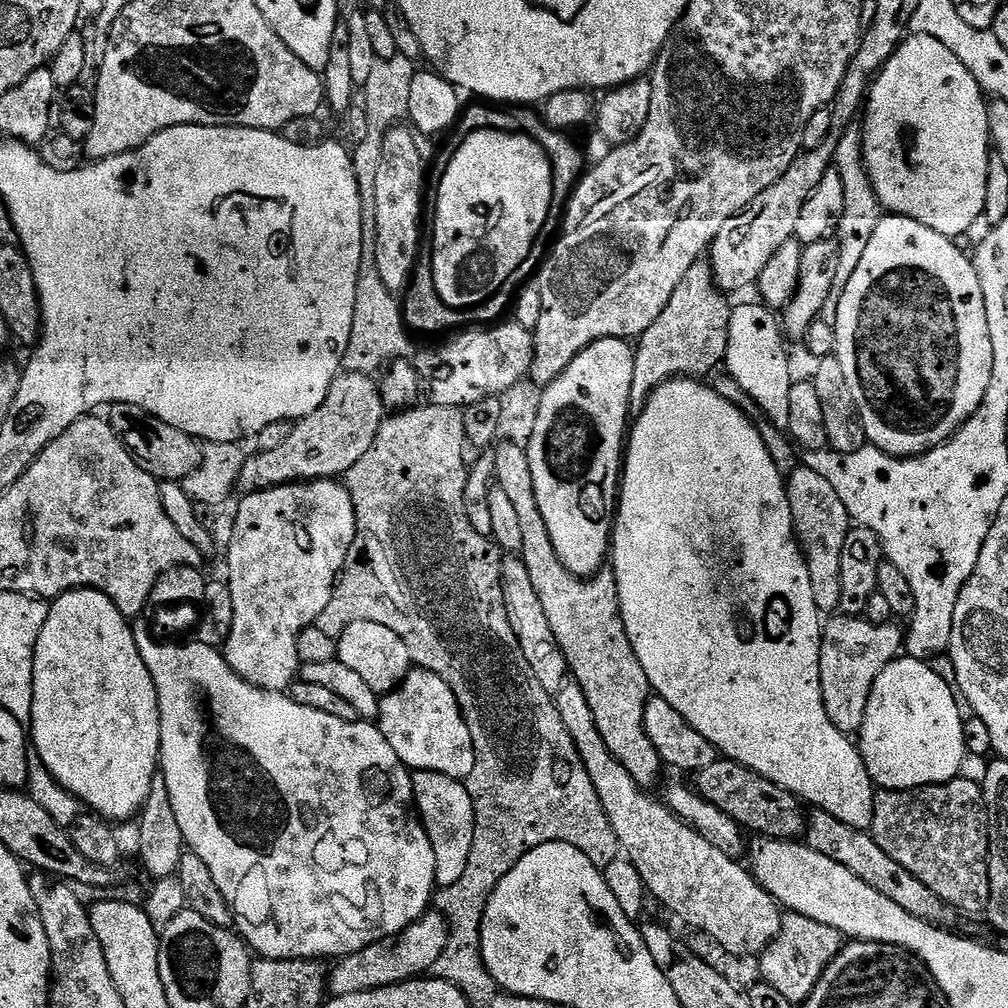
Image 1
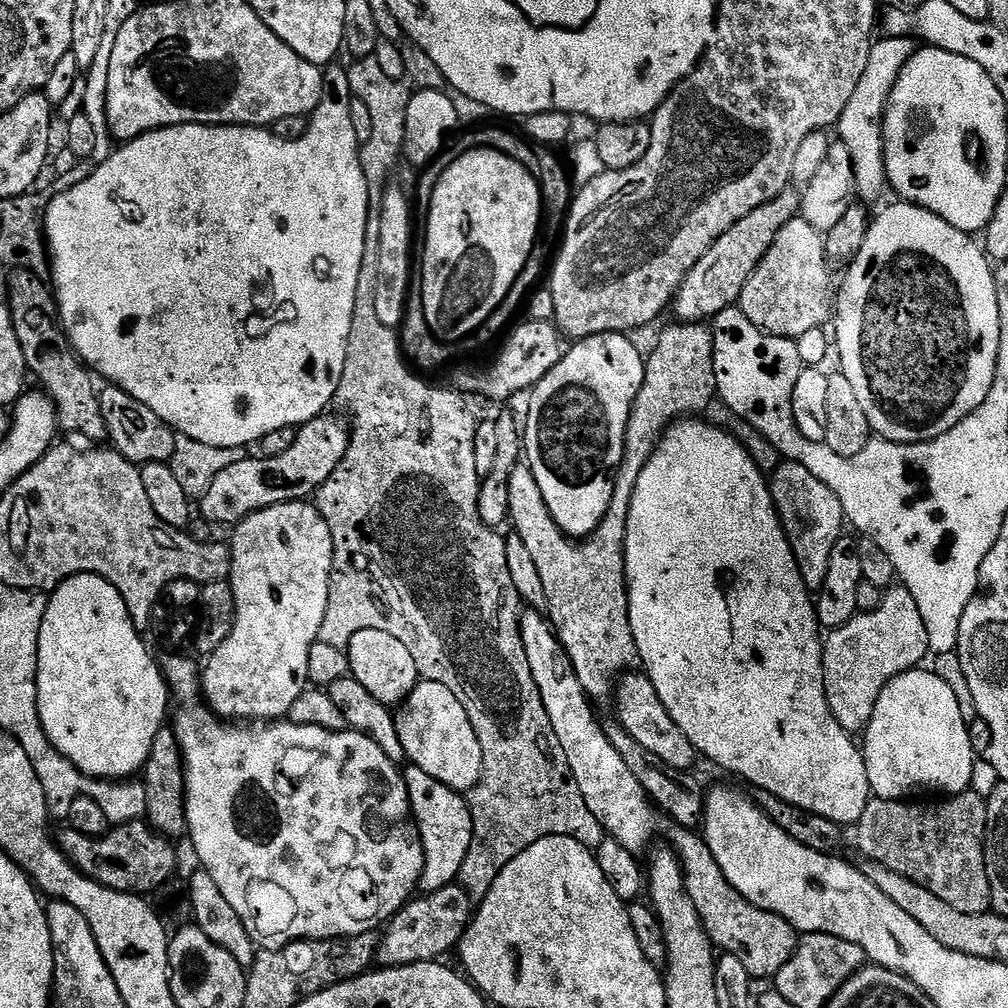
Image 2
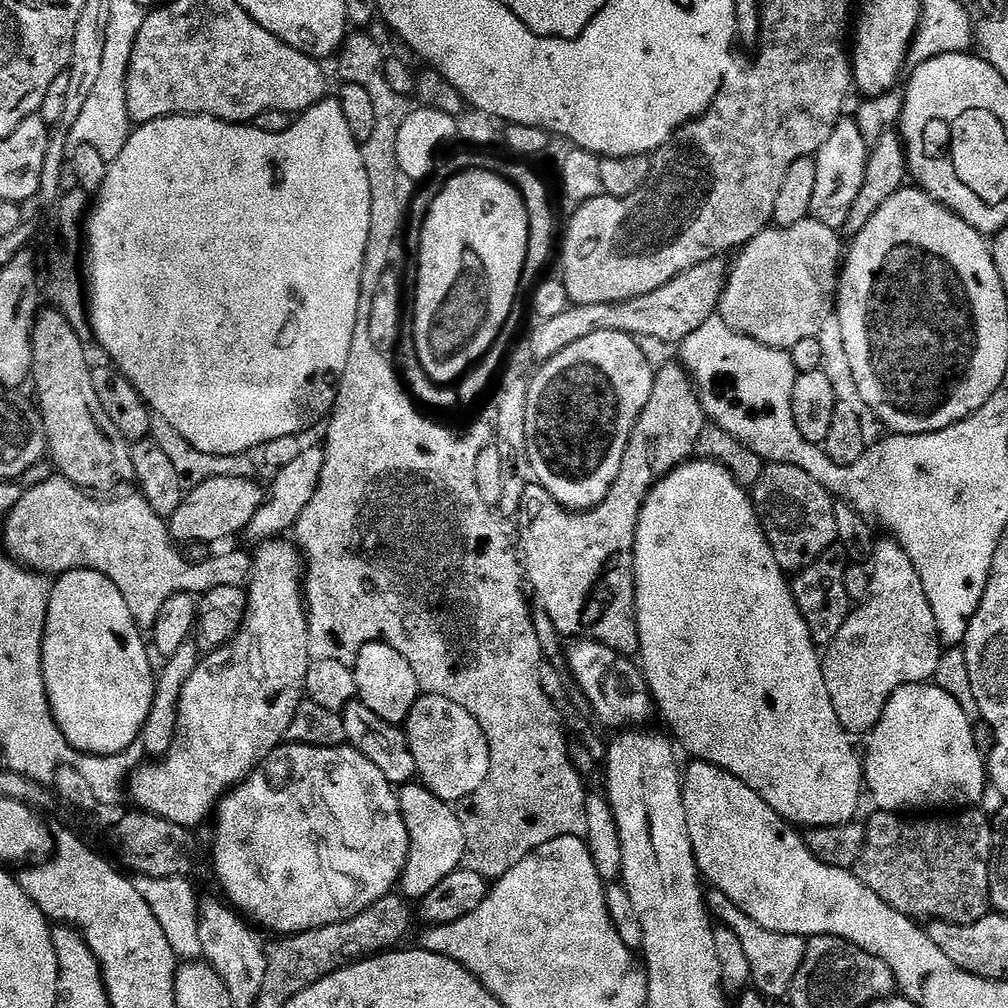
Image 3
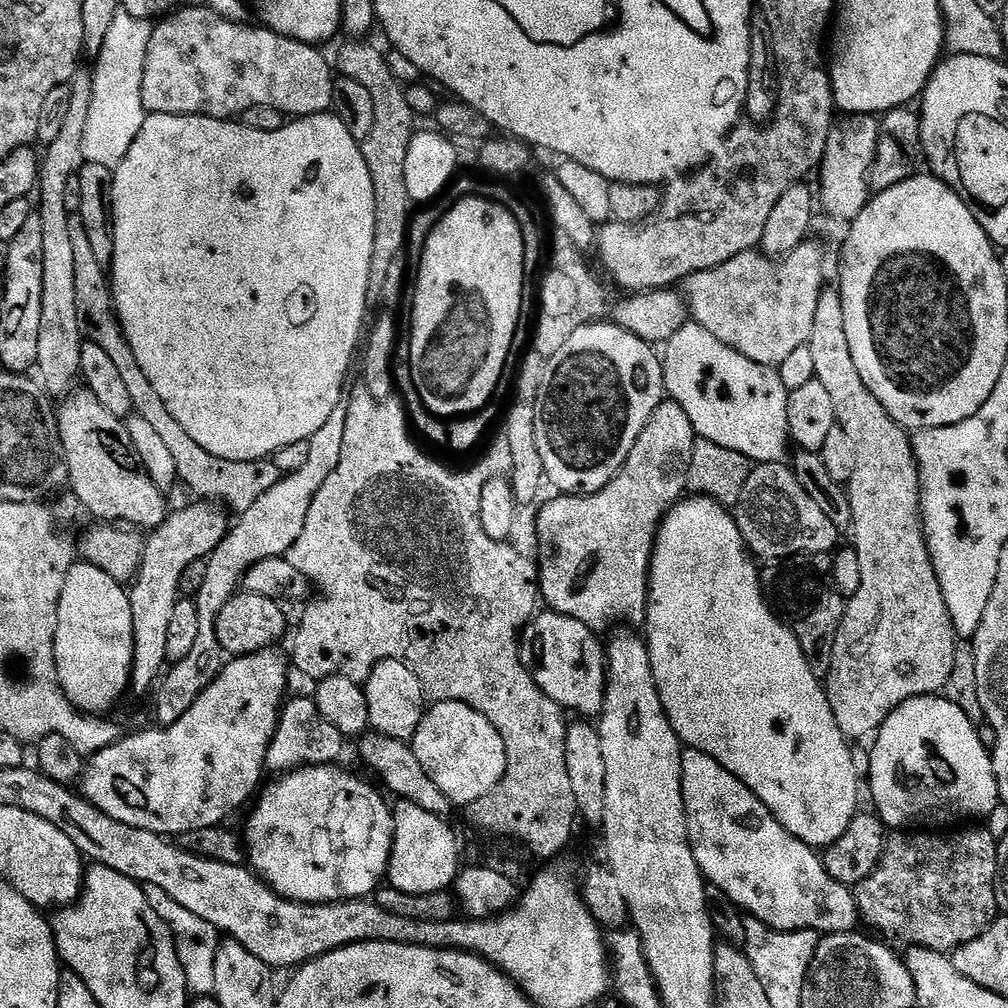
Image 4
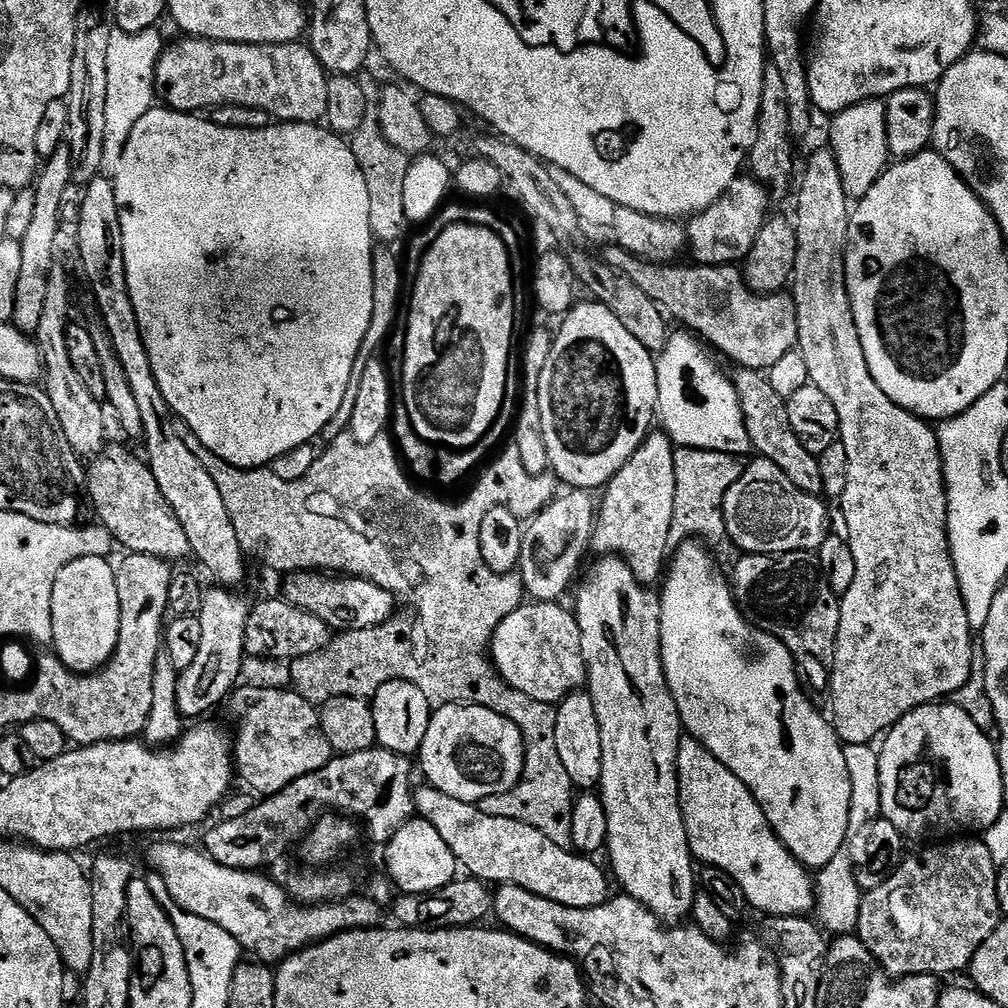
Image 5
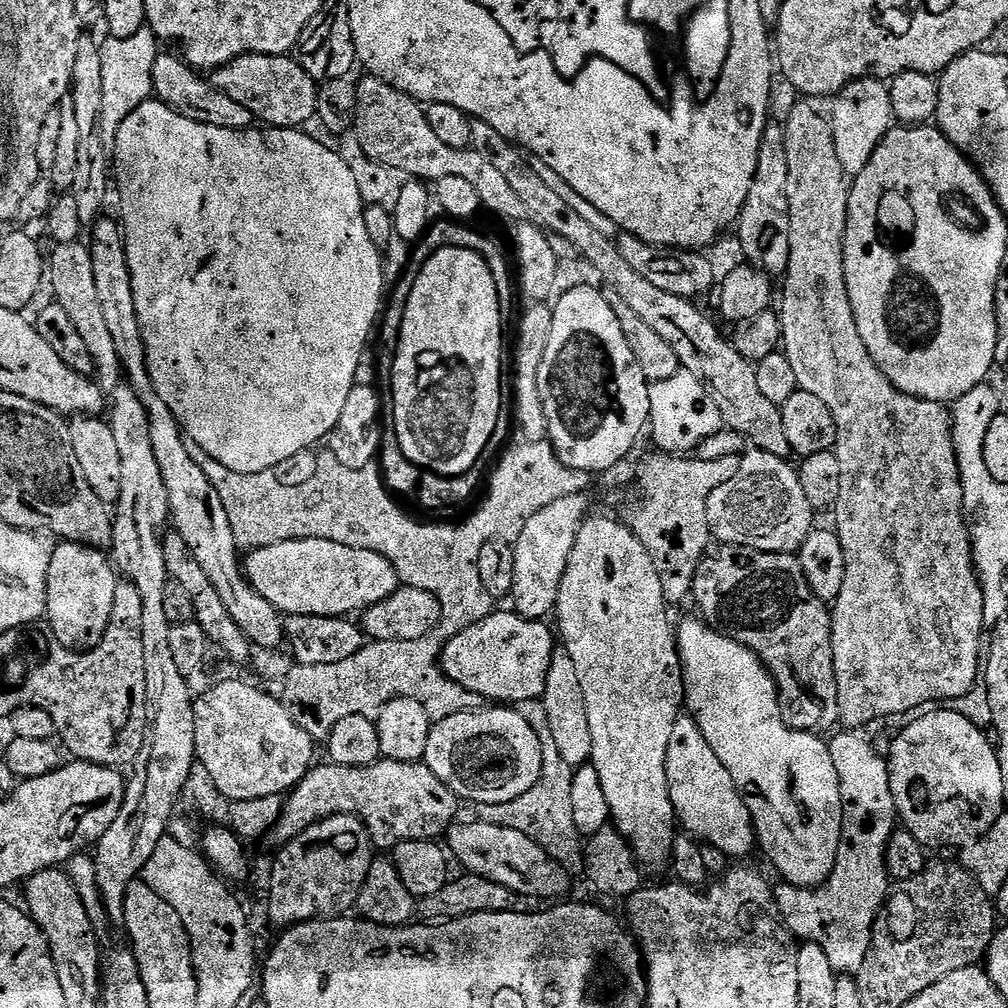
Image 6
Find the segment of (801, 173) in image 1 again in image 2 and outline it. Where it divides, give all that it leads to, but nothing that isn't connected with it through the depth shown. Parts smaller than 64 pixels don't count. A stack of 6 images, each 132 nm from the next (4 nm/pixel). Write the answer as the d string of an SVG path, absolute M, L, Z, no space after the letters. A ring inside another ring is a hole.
M785 190L778 194L778 198L758 206L758 210L734 222L734 226L730 226L730 230L726 230L726 234L722 234L722 238L718 238L718 242L714 242L706 254L702 254L694 270L686 274L682 286L676 292L676 299L670 305L671 311L676 311L677 321L685 324L708 322L739 301L750 274L754 274L766 250L770 250L774 238L778 238L778 230L782 230L786 222L797 219L801 193L792 191L796 190Z

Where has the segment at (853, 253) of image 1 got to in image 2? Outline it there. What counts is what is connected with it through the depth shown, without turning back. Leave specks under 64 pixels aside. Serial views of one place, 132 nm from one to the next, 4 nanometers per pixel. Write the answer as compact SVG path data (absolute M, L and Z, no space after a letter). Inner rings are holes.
M893 36L881 41L881 44L880 41L873 43L870 62L866 62L866 70L862 73L862 78L858 78L854 95L850 102L846 102L846 110L842 110L840 120L834 126L839 143L850 150L850 158L854 162L856 196L864 202L878 199L884 188L886 192L888 175L884 165L884 111L898 82L898 74L904 69L908 59L918 51L917 41L906 36Z

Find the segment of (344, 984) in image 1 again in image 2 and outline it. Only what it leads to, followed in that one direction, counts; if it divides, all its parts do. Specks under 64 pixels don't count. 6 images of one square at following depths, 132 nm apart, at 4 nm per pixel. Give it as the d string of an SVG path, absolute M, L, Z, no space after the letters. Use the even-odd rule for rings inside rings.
M459 883L447 884L442 890L417 895L383 929L375 963L382 968L397 968L410 966L414 962L439 961L451 948L453 951L459 945L473 911L474 901Z

